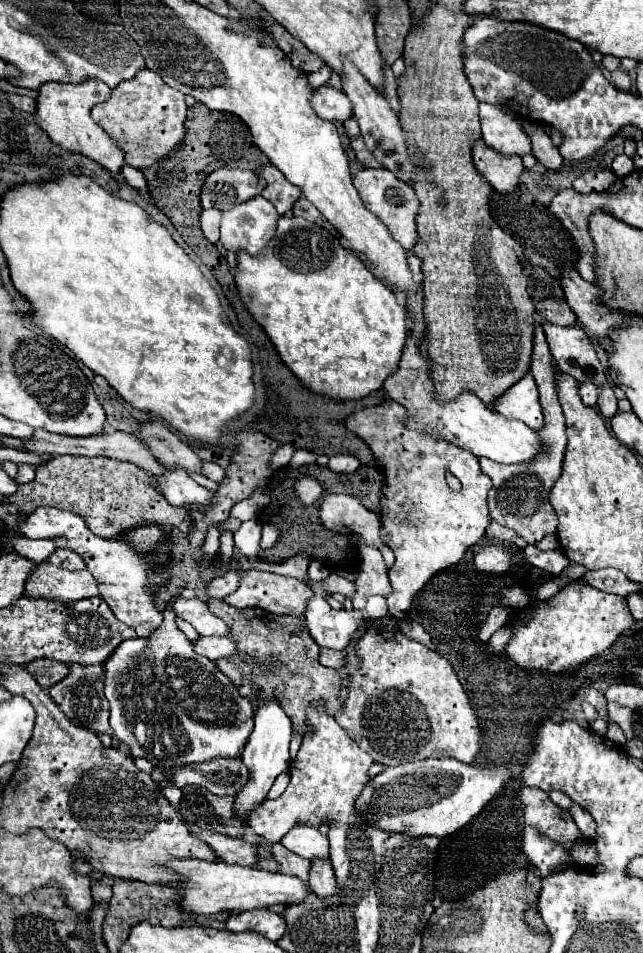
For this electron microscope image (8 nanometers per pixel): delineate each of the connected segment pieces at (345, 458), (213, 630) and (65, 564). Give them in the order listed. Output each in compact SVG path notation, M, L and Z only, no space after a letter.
M340 454L340 456L332 456L330 462L328 462L328 468L334 470L334 472L340 472L340 474L350 474L350 472L356 472L356 468L360 466L360 462L350 456L350 454Z
M176 598L172 602L172 610L176 612L176 616L190 622L200 636L228 636L230 632L230 626L222 618L212 614L208 610L208 604L200 598Z
M58 548L52 556L46 558L46 562L54 566L62 566L64 570L84 570L86 568L84 560L70 548Z

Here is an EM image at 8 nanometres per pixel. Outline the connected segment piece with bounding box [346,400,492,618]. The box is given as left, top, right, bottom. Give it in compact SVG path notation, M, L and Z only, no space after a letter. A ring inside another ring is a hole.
M386 400L380 406L358 410L346 418L348 430L366 440L386 476L382 526L388 532L388 546L396 556L388 572L392 594L386 602L394 618L404 618L412 596L422 590L436 572L454 566L464 552L484 536L490 522L486 494L492 488L492 480L482 474L478 458L434 434L408 428L404 422L406 416L408 410L402 404ZM446 474L460 480L460 492L448 488Z

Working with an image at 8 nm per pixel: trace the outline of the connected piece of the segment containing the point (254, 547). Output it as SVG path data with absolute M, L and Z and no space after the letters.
M246 520L240 524L240 528L234 532L236 538L236 550L246 558L260 558L260 524L256 520Z

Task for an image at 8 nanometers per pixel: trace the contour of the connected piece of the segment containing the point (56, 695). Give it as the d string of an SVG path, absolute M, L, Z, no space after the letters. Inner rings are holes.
M70 664L70 674L56 682L48 694L60 706L60 710L70 718L72 724L86 728L96 734L114 734L112 726L108 724L108 700L104 696L104 668L100 664Z

